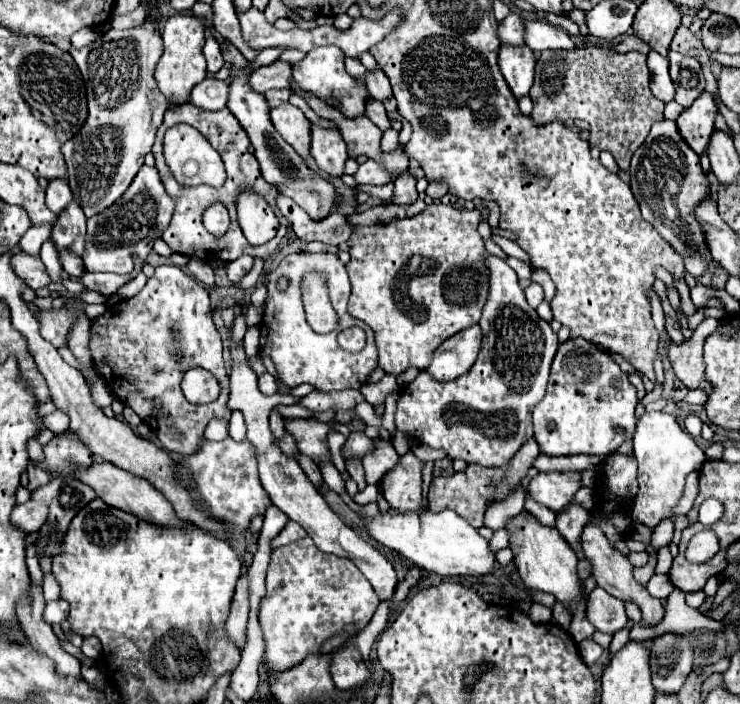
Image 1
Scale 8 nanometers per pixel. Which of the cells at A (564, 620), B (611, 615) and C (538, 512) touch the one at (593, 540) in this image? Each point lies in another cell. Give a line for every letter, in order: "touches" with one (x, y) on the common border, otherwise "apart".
A: apart
B: touches (610, 594)
C: apart

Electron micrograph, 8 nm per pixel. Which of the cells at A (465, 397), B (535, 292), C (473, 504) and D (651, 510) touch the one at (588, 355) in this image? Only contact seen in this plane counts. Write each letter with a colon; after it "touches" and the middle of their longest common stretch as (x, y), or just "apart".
A: touches (544, 392)
B: apart
C: touches (537, 444)
D: touches (634, 428)

